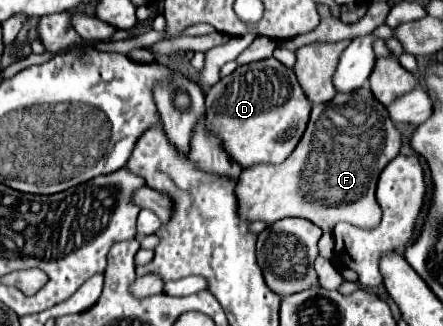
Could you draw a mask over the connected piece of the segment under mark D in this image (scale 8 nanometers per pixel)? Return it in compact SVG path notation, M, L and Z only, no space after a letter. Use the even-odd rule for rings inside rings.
M275 57L237 67L207 91L205 105L207 129L223 137L227 153L231 153L243 169L253 163L285 161L303 137L311 113L311 101L301 89L295 71L281 65Z

